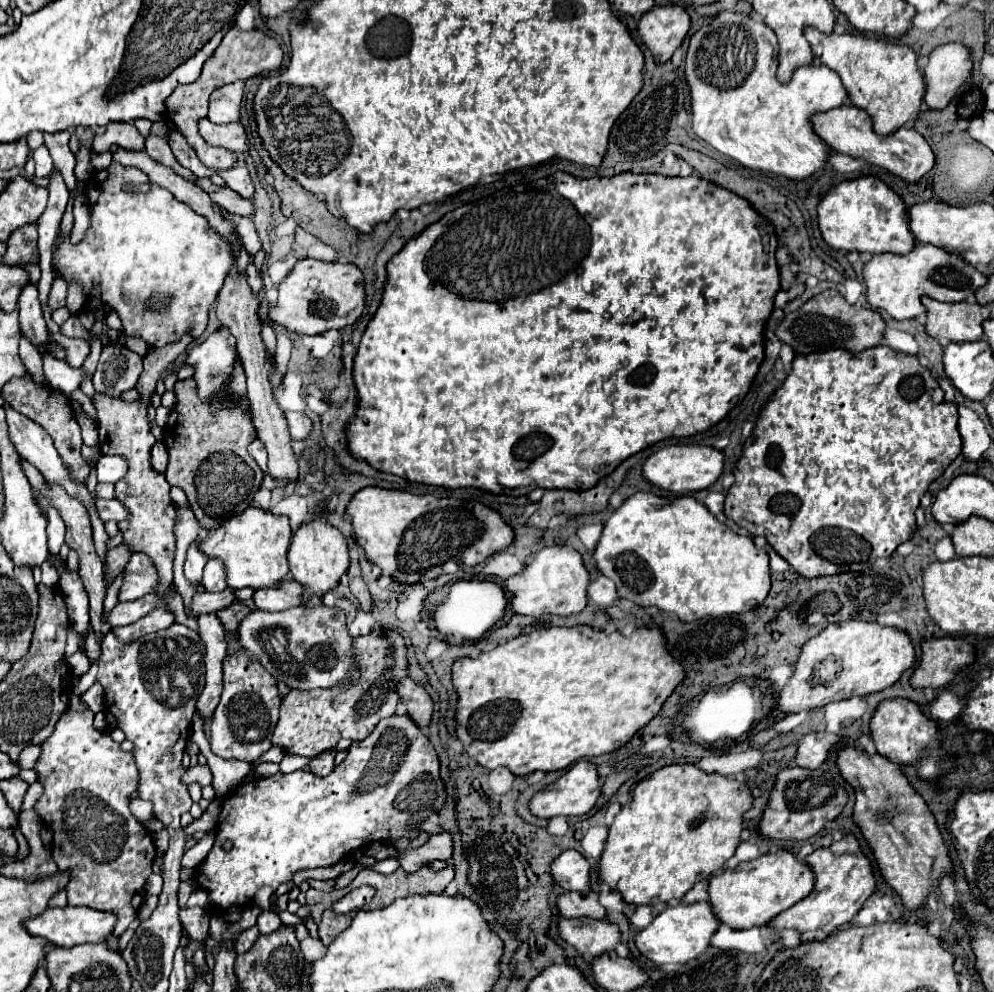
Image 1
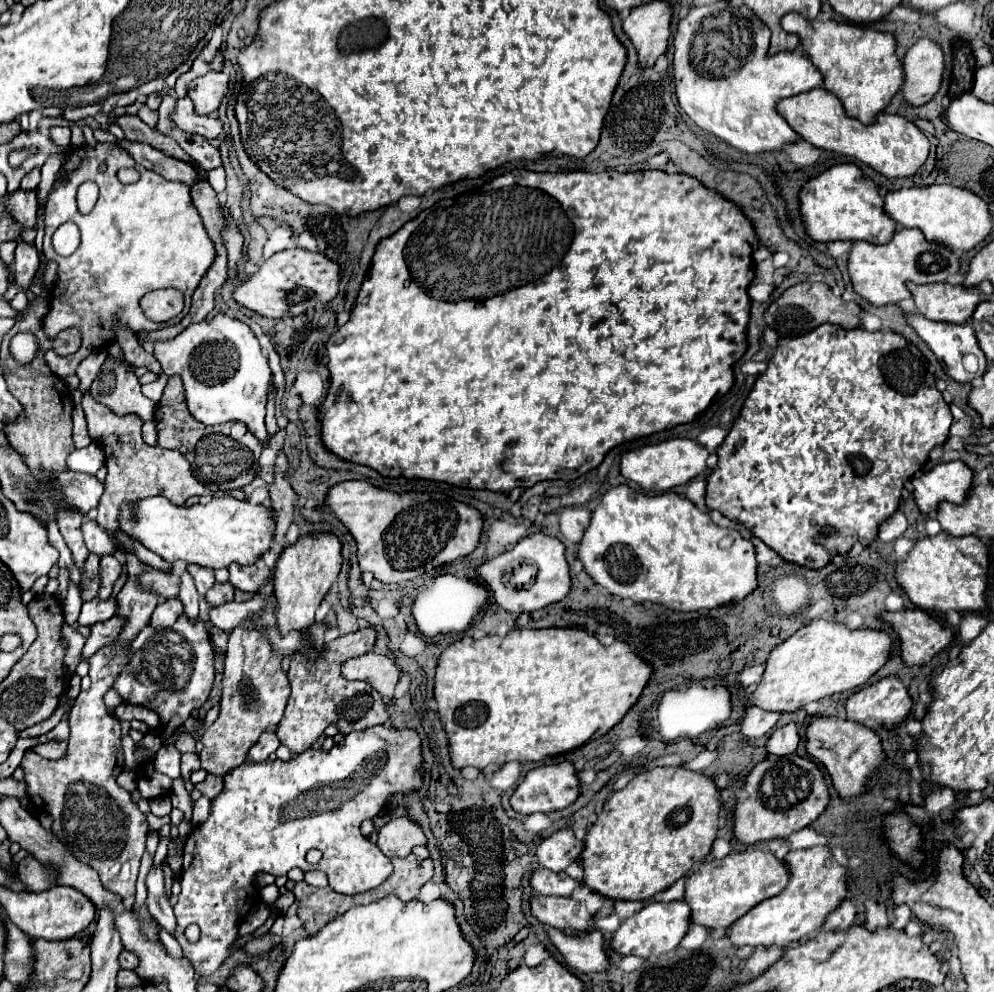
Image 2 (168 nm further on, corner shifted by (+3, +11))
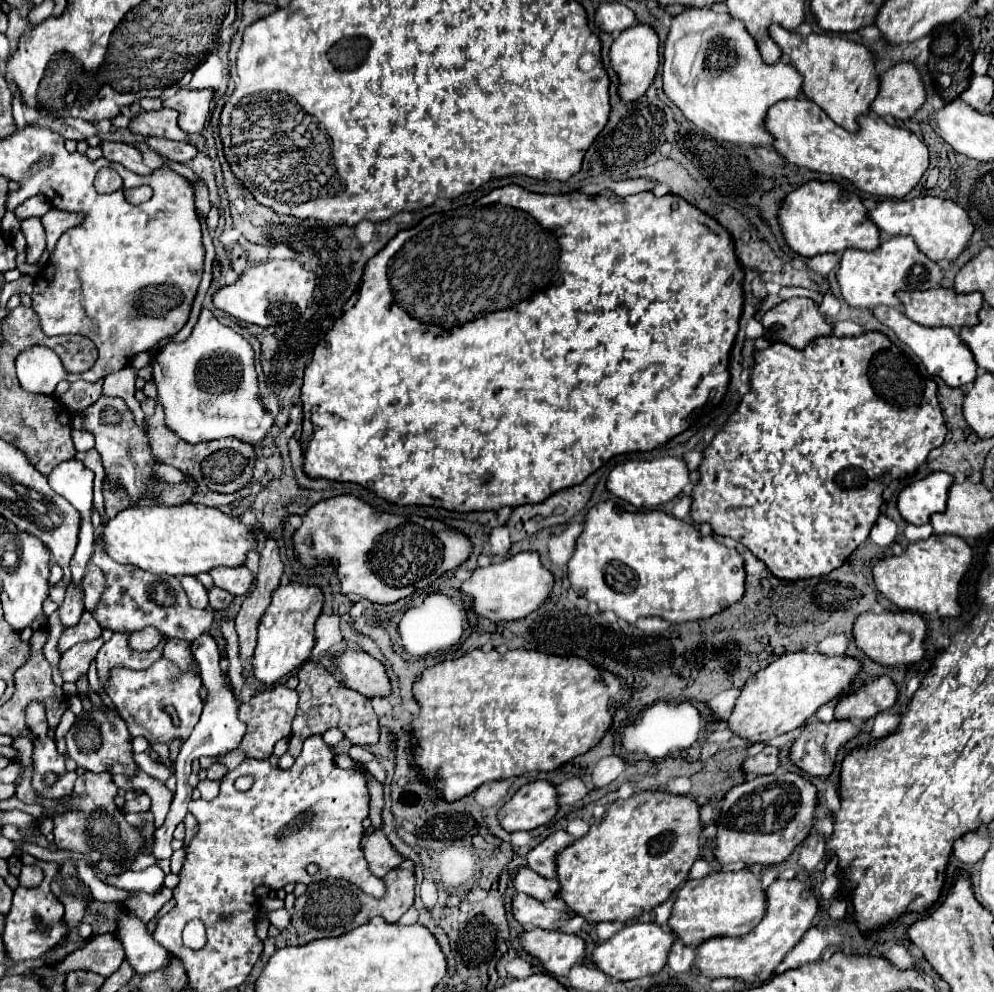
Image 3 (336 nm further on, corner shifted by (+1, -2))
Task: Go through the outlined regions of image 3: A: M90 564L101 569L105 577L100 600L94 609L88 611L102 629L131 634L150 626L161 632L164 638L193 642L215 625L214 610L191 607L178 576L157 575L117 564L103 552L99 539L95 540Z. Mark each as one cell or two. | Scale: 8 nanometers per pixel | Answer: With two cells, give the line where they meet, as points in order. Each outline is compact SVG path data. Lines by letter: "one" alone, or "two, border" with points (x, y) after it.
A: one

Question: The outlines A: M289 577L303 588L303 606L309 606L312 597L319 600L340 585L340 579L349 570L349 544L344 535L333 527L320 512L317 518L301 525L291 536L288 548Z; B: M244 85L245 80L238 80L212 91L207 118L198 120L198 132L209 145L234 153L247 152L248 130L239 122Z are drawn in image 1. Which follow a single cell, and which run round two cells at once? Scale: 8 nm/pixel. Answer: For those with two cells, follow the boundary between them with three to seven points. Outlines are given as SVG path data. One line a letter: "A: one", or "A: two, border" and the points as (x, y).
A: one
B: two, border (206, 118), (218, 124), (232, 121), (238, 122)

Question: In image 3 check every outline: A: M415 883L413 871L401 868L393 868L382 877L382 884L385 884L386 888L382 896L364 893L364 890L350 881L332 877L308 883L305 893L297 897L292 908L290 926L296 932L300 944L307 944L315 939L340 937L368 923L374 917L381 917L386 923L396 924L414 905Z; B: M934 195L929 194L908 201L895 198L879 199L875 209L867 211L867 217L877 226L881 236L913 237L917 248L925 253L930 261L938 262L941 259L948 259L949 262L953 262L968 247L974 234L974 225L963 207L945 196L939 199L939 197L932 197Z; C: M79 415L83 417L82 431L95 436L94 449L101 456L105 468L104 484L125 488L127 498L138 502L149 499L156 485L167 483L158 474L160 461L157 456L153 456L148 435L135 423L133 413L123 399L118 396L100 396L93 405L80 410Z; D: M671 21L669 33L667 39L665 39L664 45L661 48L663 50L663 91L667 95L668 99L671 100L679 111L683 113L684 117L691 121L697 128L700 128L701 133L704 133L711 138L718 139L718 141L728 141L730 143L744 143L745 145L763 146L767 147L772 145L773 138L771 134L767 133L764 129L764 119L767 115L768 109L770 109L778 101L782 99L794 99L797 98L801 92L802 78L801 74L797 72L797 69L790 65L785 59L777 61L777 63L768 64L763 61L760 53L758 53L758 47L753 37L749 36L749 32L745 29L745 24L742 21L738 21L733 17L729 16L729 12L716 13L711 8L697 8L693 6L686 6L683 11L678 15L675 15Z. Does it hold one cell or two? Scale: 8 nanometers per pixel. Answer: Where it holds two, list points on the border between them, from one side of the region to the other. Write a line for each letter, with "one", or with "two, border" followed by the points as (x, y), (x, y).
A: one
B: one
C: one
D: one

